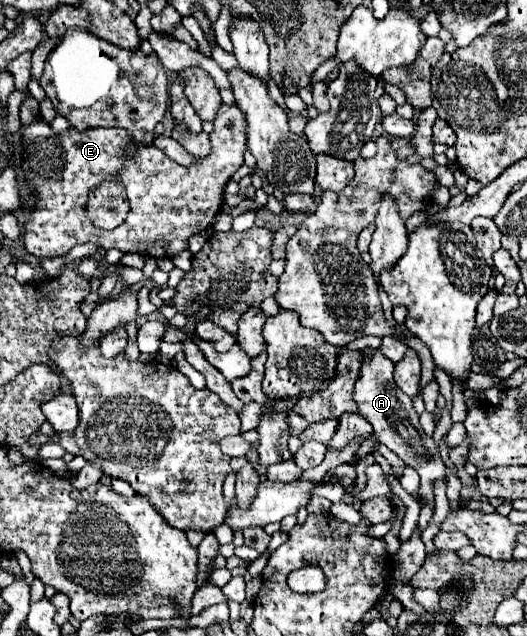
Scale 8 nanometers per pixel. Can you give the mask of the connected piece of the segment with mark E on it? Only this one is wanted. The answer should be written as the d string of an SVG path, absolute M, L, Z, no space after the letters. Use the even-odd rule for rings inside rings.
M221 105L213 123L215 123L215 129L209 135L211 153L207 157L197 157L193 165L185 167L185 165L179 165L177 161L169 159L163 151L159 151L153 145L131 147L133 141L125 129L93 127L87 131L75 131L69 127L61 135L55 135L55 133L51 133L51 125L41 115L35 115L33 123L23 125L23 129L21 129L21 145L23 145L21 169L25 173L27 185L35 193L35 207L29 209L27 221L23 223L23 245L25 245L27 253L31 253L35 257L53 259L53 257L67 255L79 243L95 243L99 247L99 253L105 253L107 249L119 249L121 253L139 253L139 255L157 257L157 259L179 255L183 249L189 247L191 235L203 233L209 227L213 227L213 223L221 211L221 205L223 205L225 185L231 179L231 175L243 165L243 153L247 149L247 145L245 145L247 135L245 135L243 113L239 111L239 107ZM111 177L115 177L115 181L127 189L131 211L123 225L119 225L113 231L103 231L89 221L85 205L87 205L89 193L93 189L97 189L103 181L109 181Z

